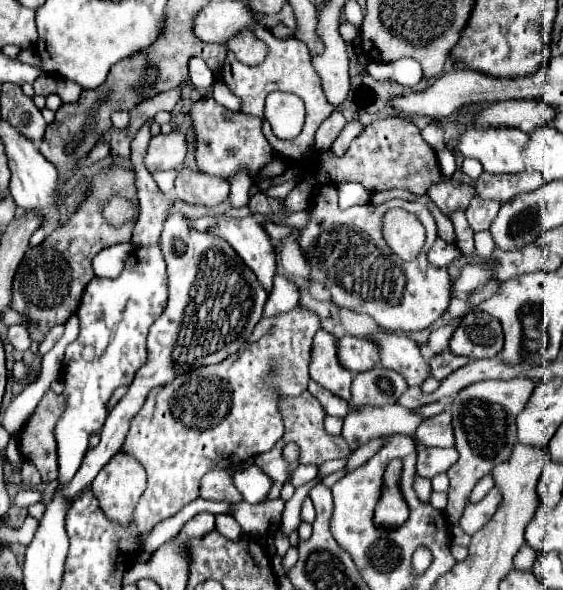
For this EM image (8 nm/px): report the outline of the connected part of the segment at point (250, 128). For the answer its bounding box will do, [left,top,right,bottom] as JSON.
[190,98,278,180]

